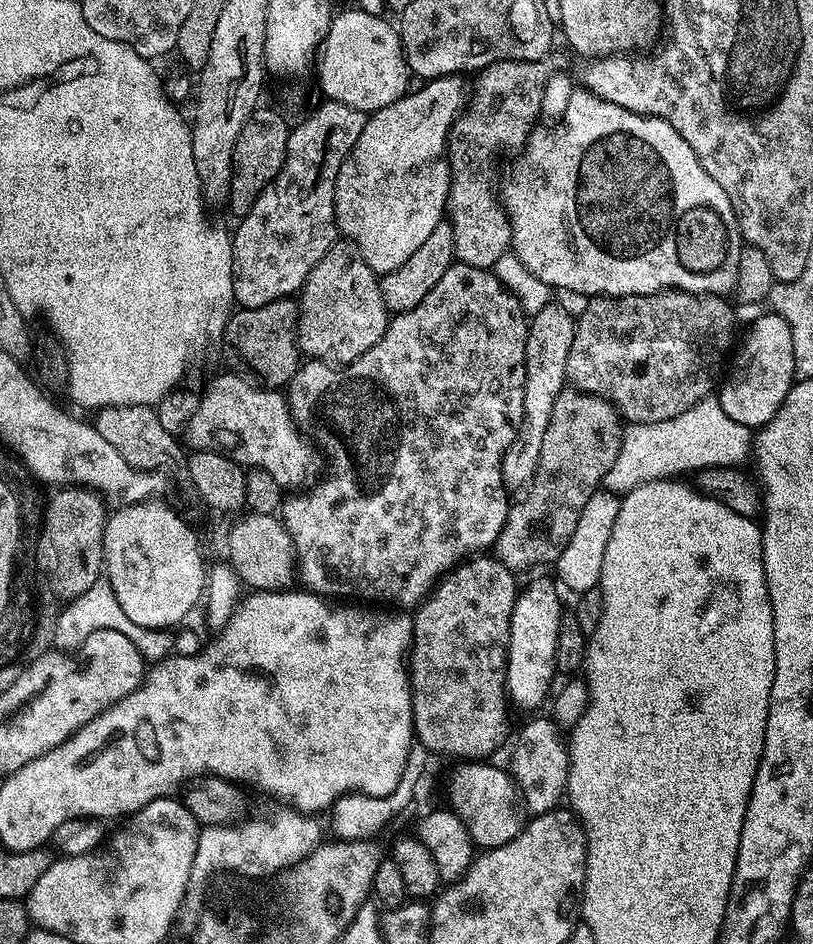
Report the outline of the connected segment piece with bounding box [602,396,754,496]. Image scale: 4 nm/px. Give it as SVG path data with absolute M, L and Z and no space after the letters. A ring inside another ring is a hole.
M709 396L699 400L689 410L678 414L676 418L670 418L663 422L631 424L625 427L623 440L620 443L618 458L614 466L604 475L603 489L623 496L632 492L640 485L651 481L667 480L683 476L689 472L695 473L701 468L735 466L742 464L742 460L749 457L754 443L753 431L744 424L730 418L721 406L719 397Z

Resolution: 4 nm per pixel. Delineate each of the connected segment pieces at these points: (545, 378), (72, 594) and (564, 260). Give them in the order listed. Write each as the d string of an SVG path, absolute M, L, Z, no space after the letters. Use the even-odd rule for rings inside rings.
M557 302L548 303L531 317L526 338L526 382L524 383L524 415L528 420L547 420L548 404L554 404L566 387L568 351L576 333L575 315L571 316Z
M64 486L59 490L53 491L56 492L53 494L52 498L47 501L46 507L44 509L43 516L43 525L39 530L38 542L40 545L37 546L36 552L40 555L40 568L44 571L44 576L46 579L47 587L54 590L57 601L60 602L69 602L75 599L76 596L81 596L86 594L86 590L90 590L90 586L94 586L94 582L98 579L101 579L102 573L105 571L104 566L104 525L106 523L106 505L97 493L87 489L87 488L78 488L75 486Z
M576 90L576 91L575 91L575 92L574 92L574 93L573 93L573 95L572 95L572 97L571 97L571 98L570 98L570 102L569 102L569 108L568 108L568 112L567 112L567 115L566 115L566 123L567 123L567 122L568 122L568 144L540 144L540 145L538 145L538 146L537 146L537 148L532 148L532 149L530 149L530 148L531 148L531 147L529 147L529 148L528 148L528 149L527 149L527 151L525 151L525 152L524 152L524 153L523 153L523 154L522 154L522 155L524 155L524 154L525 154L525 156L522 156L522 157L520 157L520 158L519 158L519 160L518 160L518 162L517 162L517 164L516 164L516 169L514 169L514 170L513 170L513 172L512 172L512 173L510 173L510 174L509 174L509 176L508 176L508 177L506 177L506 178L505 178L505 180L504 180L504 177L503 177L503 180L502 180L502 207L503 207L503 209L504 209L504 211L505 211L505 212L507 212L507 213L508 213L508 221L509 221L509 222L510 222L510 226L511 226L511 227L512 227L512 247L511 247L511 251L512 251L512 252L513 252L513 253L515 253L515 254L516 254L516 256L517 256L517 257L518 257L518 258L519 258L519 259L520 259L520 260L521 260L521 262L522 262L522 265L524 265L524 266L526 266L526 268L527 268L527 270L530 270L530 272L531 272L531 273L532 273L532 274L534 274L534 276L535 276L535 277L536 277L536 278L538 278L538 279L541 279L541 280L542 280L542 282L544 282L544 283L546 283L546 284L548 284L548 287L549 287L549 288L551 288L551 289L552 289L552 290L557 290L557 288L565 288L565 290L566 290L566 291L568 291L568 292L577 292L577 294L578 294L578 295L580 295L580 296L584 296L584 297L583 297L583 298L591 298L591 297L594 297L594 296L614 296L614 297L617 297L617 298L619 298L619 297L621 297L621 296L641 296L641 295L642 295L642 294L650 294L650 293L654 293L654 292L663 292L663 291L664 291L664 289L665 289L665 288L674 288L674 289L677 289L677 290L681 290L681 291L684 291L684 292L694 292L694 293L697 293L697 294L728 294L728 293L731 293L731 292L732 292L732 291L733 291L733 288L734 288L734 286L735 286L735 284L736 284L736 279L737 279L737 278L738 278L738 262L739 262L739 254L740 254L740 249L741 249L741 247L742 247L742 237L741 237L741 234L740 234L740 227L739 227L739 226L738 226L738 222L737 222L737 221L736 221L736 215L735 215L735 214L734 214L734 210L733 210L733 209L732 209L732 207L731 207L731 206L730 206L730 198L726 198L726 190L722 190L722 186L718 186L718 182L714 182L714 178L713 178L713 177L712 177L712 176L711 176L711 175L710 175L710 174L706 174L706 170L705 170L705 169L704 169L704 168L703 168L703 166L701 166L701 164L700 164L700 163L699 163L699 162L698 162L698 158L697 158L697 157L696 157L696 155L695 155L695 154L694 154L694 150L690 150L690 146L689 146L689 145L688 145L688 143L687 143L687 142L686 142L686 138L682 138L682 134L678 134L678 130L674 130L674 126L670 126L670 125L669 125L669 124L667 124L667 122L665 122L665 121L664 121L664 120L663 120L663 118L661 118L661 117L659 117L659 116L639 116L639 115L638 115L638 113L636 113L636 112L631 112L631 111L630 111L630 110L626 110L626 109L625 109L625 108L623 108L623 107L622 107L622 106L618 106L618 105L617 105L617 104L615 104L615 103L614 103L614 102L610 102L610 101L609 101L609 100L604 100L604 99L603 99L603 98L601 98L601 96L596 96L596 95L595 95L595 93L593 93L593 92L592 92L592 91L591 91L591 90L583 90L583 91L584 91L584 92L582 92L582 90Z

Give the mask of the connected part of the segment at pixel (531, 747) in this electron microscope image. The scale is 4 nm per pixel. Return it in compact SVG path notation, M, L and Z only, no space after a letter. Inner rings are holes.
M551 718L544 720L532 720L520 732L520 741L516 744L516 749L512 752L512 768L510 775L522 797L522 804L529 808L532 816L540 816L543 812L551 812L557 807L559 800L563 801L566 796L568 786L568 749L566 740L561 729L556 727L556 723Z

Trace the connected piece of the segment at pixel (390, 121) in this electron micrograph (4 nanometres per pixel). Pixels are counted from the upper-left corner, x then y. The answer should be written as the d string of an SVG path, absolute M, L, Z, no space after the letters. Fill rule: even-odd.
M459 75L440 76L436 80L429 80L421 83L419 85L421 88L417 92L415 90L409 91L402 98L390 102L390 106L382 106L377 112L371 113L362 134L358 134L358 142L354 142L350 154L344 159L338 170L336 189L334 190L336 227L339 235L347 238L360 251L360 256L366 262L366 266L370 266L370 270L374 273L383 274L390 270L398 270L398 266L402 266L402 262L406 262L406 258L410 258L410 254L414 254L414 250L418 250L418 246L422 246L422 242L426 242L428 235L434 231L434 226L438 226L445 219L448 191L450 190L450 174L448 173L448 157L446 155L448 132L466 104L466 88L464 92L460 80Z

